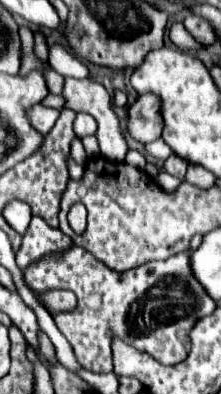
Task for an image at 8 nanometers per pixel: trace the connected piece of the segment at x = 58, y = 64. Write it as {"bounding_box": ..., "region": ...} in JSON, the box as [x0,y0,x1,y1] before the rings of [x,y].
{"bounding_box":[49,44,89,78],"region":[[[49,44],[49,64],[63,76],[87,78],[87,74],[89,74],[87,66],[61,44]]]}

